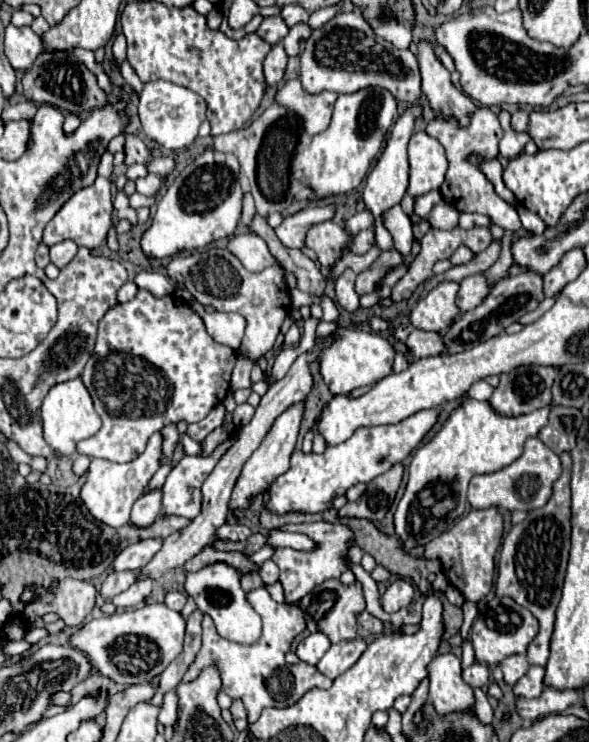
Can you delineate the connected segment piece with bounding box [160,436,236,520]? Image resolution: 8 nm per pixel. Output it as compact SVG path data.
M236 436L226 438L208 456L184 456L174 466L162 486L162 516L182 516L192 520L200 514L200 486L214 470L216 462L224 456L224 450L232 446L232 442L236 442Z

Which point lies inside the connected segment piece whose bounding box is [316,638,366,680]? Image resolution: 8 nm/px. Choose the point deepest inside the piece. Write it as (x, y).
(341, 656)

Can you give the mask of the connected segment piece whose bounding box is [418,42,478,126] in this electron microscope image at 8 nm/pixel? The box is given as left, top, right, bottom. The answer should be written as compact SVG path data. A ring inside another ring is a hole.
M418 44L418 62L422 74L422 92L428 100L428 106L436 114L444 118L456 118L460 126L468 126L468 118L472 118L478 106L472 98L468 98L468 94L450 82L450 72L434 56L432 44Z

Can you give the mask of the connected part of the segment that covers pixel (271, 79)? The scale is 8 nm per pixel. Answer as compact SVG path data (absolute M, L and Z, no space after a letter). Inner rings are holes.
M274 44L274 48L264 60L264 78L266 78L268 88L274 88L284 78L286 64L288 64L288 54L284 52L284 46Z

